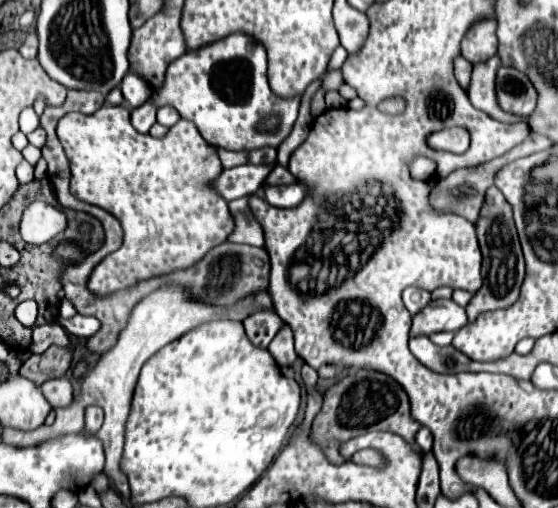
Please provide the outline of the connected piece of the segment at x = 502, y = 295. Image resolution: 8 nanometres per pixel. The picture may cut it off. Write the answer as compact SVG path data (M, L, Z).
M492 186L486 192L486 200L484 200L480 218L476 222L476 230L478 230L480 250L482 250L482 256L484 256L484 262L482 262L484 284L474 294L470 304L466 306L470 322L476 322L476 318L482 312L492 312L492 310L512 306L520 296L520 286L522 286L522 280L524 280L524 256L522 256L518 234L516 234L516 228L514 228L512 208L496 186Z

